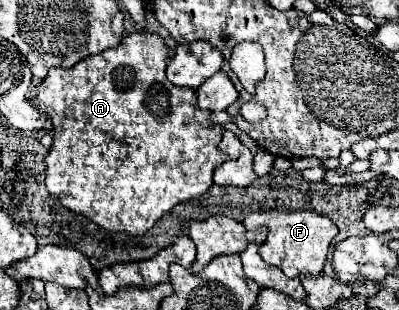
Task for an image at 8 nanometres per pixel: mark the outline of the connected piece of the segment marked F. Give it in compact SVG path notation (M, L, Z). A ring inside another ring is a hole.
M308 209L252 211L244 217L244 225L246 225L246 229L254 229L254 227L260 227L260 225L268 227L268 237L260 245L258 253L268 265L274 265L274 267L282 269L282 273L286 277L298 277L302 273L318 275L326 265L330 243L338 235L338 227L332 219L328 219L326 215L320 215L316 211L308 211Z

